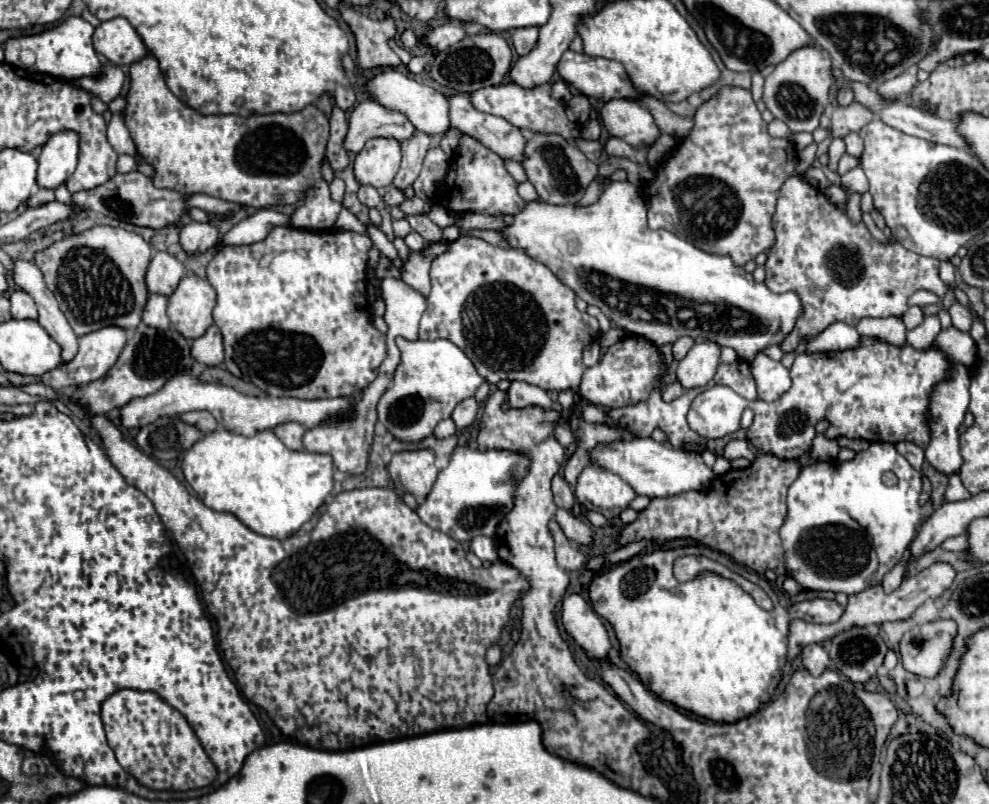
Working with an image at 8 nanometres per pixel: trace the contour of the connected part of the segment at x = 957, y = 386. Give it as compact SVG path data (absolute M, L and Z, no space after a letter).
M954 363L954 365L952 365L952 379L942 381L942 383L934 389L932 401L930 401L932 441L930 441L930 445L926 447L926 461L928 461L936 471L944 473L946 477L950 477L950 475L954 475L954 473L960 473L960 465L964 463L962 457L960 457L960 451L958 451L958 427L962 425L964 415L966 415L966 411L968 411L968 401L970 401L968 387L970 387L970 375L968 375L966 367L960 365L960 363Z

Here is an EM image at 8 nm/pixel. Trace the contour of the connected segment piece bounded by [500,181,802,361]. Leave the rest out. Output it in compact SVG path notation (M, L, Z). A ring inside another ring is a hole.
M630 181L610 183L600 201L586 207L528 201L526 207L512 217L514 221L500 229L510 247L524 249L534 261L548 265L580 299L588 305L596 305L620 329L640 335L656 347L688 335L692 339L708 339L722 347L732 347L744 361L752 361L764 347L780 345L802 313L796 293L772 293L764 283L756 283L742 267L736 267L730 257L704 253L666 229L648 229L646 195Z

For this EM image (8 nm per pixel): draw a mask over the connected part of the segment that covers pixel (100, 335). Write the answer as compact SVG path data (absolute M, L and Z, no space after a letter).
M108 325L104 329L86 333L86 335L80 337L80 347L78 347L76 357L72 361L66 361L66 363L58 365L56 369L44 373L40 377L40 383L52 387L54 391L60 391L64 387L78 387L78 385L96 381L96 379L104 377L104 373L108 373L108 369L116 363L116 359L122 353L122 349L124 349L126 343L128 343L128 331L120 329L118 325Z

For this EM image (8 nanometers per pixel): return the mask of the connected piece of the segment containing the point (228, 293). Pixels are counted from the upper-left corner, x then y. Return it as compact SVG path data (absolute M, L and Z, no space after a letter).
M276 227L268 233L264 241L242 245L242 247L222 247L214 259L206 267L206 279L216 289L216 307L214 307L214 323L220 327L224 337L224 367L244 381L252 381L256 387L260 387L264 393L272 397L298 397L298 399L320 399L320 397L352 397L362 393L378 373L378 367L382 365L386 357L386 335L380 333L372 325L372 311L368 301L368 285L366 285L366 269L368 269L368 257L366 251L372 245L370 237L358 235L352 231L304 231L304 229L292 229L292 227Z

